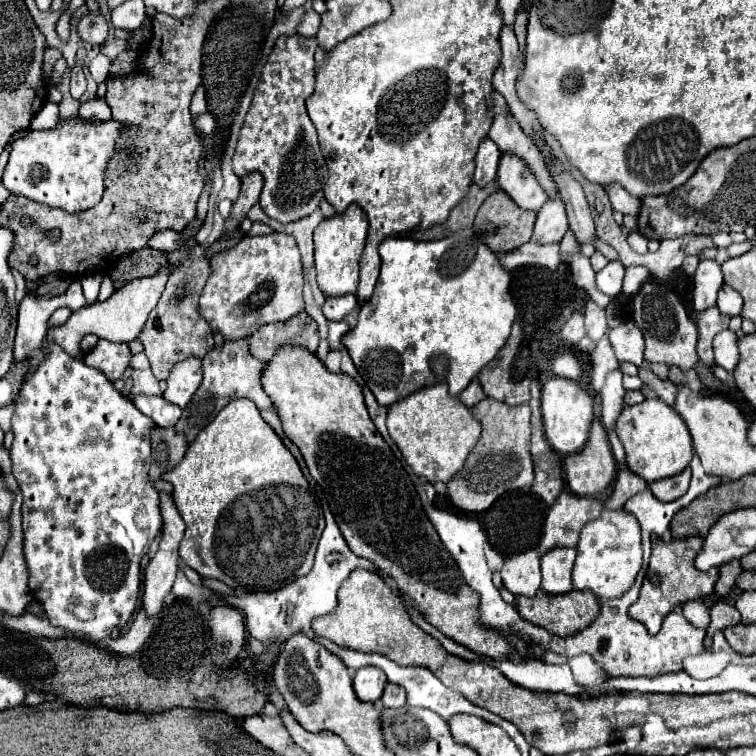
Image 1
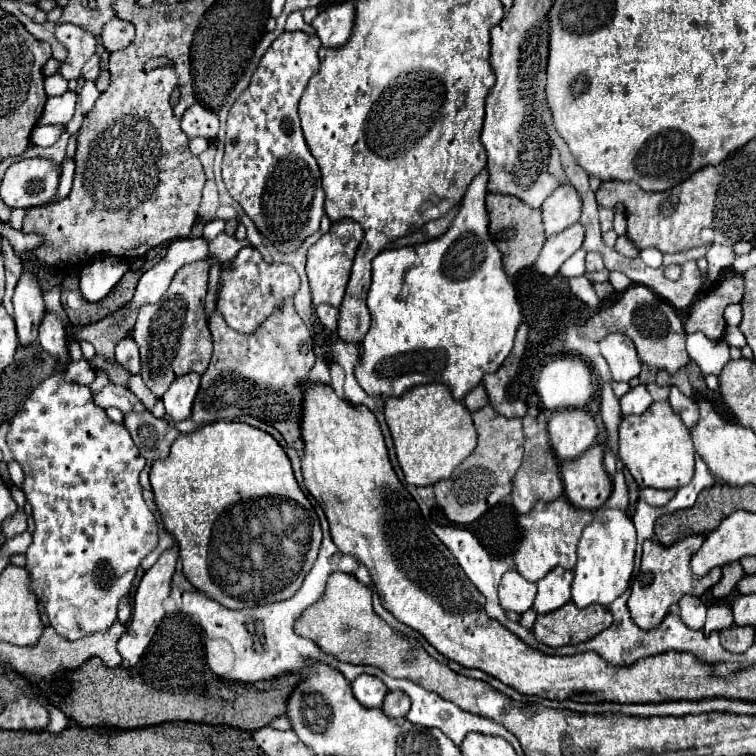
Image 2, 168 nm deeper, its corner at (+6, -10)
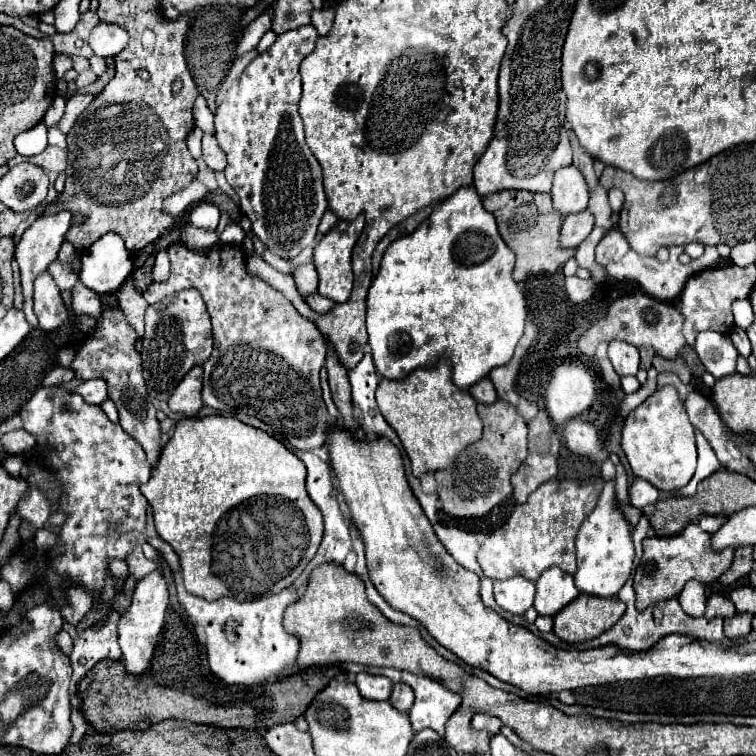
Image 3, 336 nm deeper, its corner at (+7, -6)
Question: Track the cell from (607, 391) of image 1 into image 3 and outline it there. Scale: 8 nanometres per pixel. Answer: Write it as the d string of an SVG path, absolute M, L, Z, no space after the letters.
M605 480L603 492L595 510L589 518L583 520L577 532L577 572L575 572L575 586L581 594L613 598L627 582L635 558L633 538L631 538L631 524L623 516L621 508L615 502L615 480Z

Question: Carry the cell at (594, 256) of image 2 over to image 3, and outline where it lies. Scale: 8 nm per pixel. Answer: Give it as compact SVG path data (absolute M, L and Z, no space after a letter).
M613 230L597 244L597 262L605 266L605 264L615 262L621 256L625 256L625 252L629 252L629 244L627 244L625 236L619 230Z

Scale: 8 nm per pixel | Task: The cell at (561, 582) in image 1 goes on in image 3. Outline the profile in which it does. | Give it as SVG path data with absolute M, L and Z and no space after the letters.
M547 568L537 580L533 608L543 616L553 616L563 606L567 606L577 594L579 592L573 584L571 574L565 574L561 568Z

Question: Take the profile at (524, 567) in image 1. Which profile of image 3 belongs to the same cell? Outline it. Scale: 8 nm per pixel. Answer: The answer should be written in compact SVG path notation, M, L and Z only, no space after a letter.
M523 576L495 580L493 588L495 588L497 604L511 614L523 614L525 610L529 610L533 606L535 582L531 582Z

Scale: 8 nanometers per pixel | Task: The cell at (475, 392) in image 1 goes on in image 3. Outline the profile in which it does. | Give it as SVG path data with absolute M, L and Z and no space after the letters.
M483 378L483 380L479 380L477 384L473 384L473 386L469 388L469 394L471 394L477 402L483 402L483 404L491 404L491 402L497 400L495 388L493 388L493 384L491 384L489 378Z

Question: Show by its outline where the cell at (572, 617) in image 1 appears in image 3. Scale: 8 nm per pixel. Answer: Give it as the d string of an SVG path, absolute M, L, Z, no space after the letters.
M579 594L553 616L553 634L569 644L585 642L611 628L625 612L617 598Z

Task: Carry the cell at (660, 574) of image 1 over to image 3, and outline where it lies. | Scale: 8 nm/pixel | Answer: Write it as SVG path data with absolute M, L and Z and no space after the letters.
M705 516L699 524L689 524L681 534L659 538L651 536L643 540L643 558L635 570L633 588L635 588L635 608L641 612L651 604L661 600L671 600L681 594L687 580L699 580L701 584L715 582L725 570L729 570L733 560L733 548L725 552L709 552L709 538L713 532L721 528L725 518L719 516Z

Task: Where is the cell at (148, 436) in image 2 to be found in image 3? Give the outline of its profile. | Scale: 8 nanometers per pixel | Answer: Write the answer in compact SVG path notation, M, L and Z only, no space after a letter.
M107 310L101 316L99 328L77 350L77 356L71 364L71 368L75 370L77 378L81 378L81 380L103 378L105 382L109 382L109 398L115 402L115 406L119 410L121 428L129 436L137 438L137 442L141 442L141 446L147 452L147 460L151 462L151 466L155 466L159 460L159 452L161 452L161 428L155 418L155 406L147 398L141 356L133 348L135 340L137 340L137 334L125 322L121 310Z

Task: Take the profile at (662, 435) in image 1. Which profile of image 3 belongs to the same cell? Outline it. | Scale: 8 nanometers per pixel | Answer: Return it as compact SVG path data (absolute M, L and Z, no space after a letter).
M663 386L653 392L639 408L635 408L623 426L621 448L637 478L651 482L661 492L675 492L693 478L697 452L695 434L689 424L683 400L673 386Z

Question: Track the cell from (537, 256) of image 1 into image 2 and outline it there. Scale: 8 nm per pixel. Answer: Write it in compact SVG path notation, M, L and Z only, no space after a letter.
M580 222L572 224L570 228L558 232L556 236L550 236L548 242L544 244L534 268L544 274L544 276L554 276L558 274L560 266L576 252L582 248L584 240L584 228Z

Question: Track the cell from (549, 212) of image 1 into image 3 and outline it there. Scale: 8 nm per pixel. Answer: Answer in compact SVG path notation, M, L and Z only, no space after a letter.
M565 166L555 172L553 190L551 190L553 208L563 218L587 210L589 190L581 172L573 166Z

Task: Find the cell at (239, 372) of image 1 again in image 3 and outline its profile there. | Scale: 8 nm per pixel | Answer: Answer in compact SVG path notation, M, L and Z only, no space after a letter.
M177 242L167 248L167 254L171 260L169 280L161 284L151 284L143 292L143 298L149 304L155 304L163 296L179 292L183 288L193 286L201 292L211 316L213 340L215 340L213 354L203 364L205 370L201 392L203 404L215 408L223 416L237 418L251 426L253 424L261 426L265 432L273 434L283 444L287 444L291 450L309 452L321 448L325 440L325 428L331 426L333 420L319 394L319 370L325 362L325 346L321 340L321 332L315 328L315 324L303 318L279 290L271 288L267 282L255 276L249 276L245 272L245 254L237 246L215 246L209 252L195 254Z

